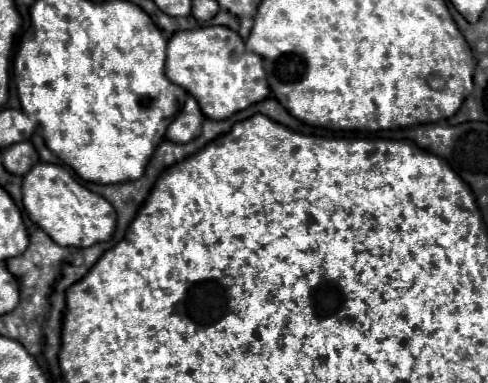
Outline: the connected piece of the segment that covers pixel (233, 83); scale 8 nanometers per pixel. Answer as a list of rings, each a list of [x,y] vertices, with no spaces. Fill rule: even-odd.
[[[199,27],[177,31],[167,45],[167,77],[191,93],[203,115],[209,119],[229,119],[233,113],[247,109],[269,97],[263,61],[255,53],[245,53],[243,39],[229,27]]]

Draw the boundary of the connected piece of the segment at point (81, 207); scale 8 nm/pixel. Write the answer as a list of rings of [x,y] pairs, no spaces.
[[[37,163],[23,177],[23,207],[33,223],[63,247],[91,247],[109,241],[115,231],[117,213],[101,195],[85,189],[65,167]]]

